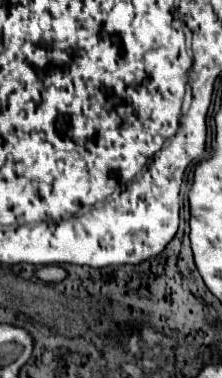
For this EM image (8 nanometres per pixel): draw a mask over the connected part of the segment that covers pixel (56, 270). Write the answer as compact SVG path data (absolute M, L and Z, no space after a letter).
M45 266L37 270L37 276L47 282L61 282L63 278L67 278L67 270L61 266Z

